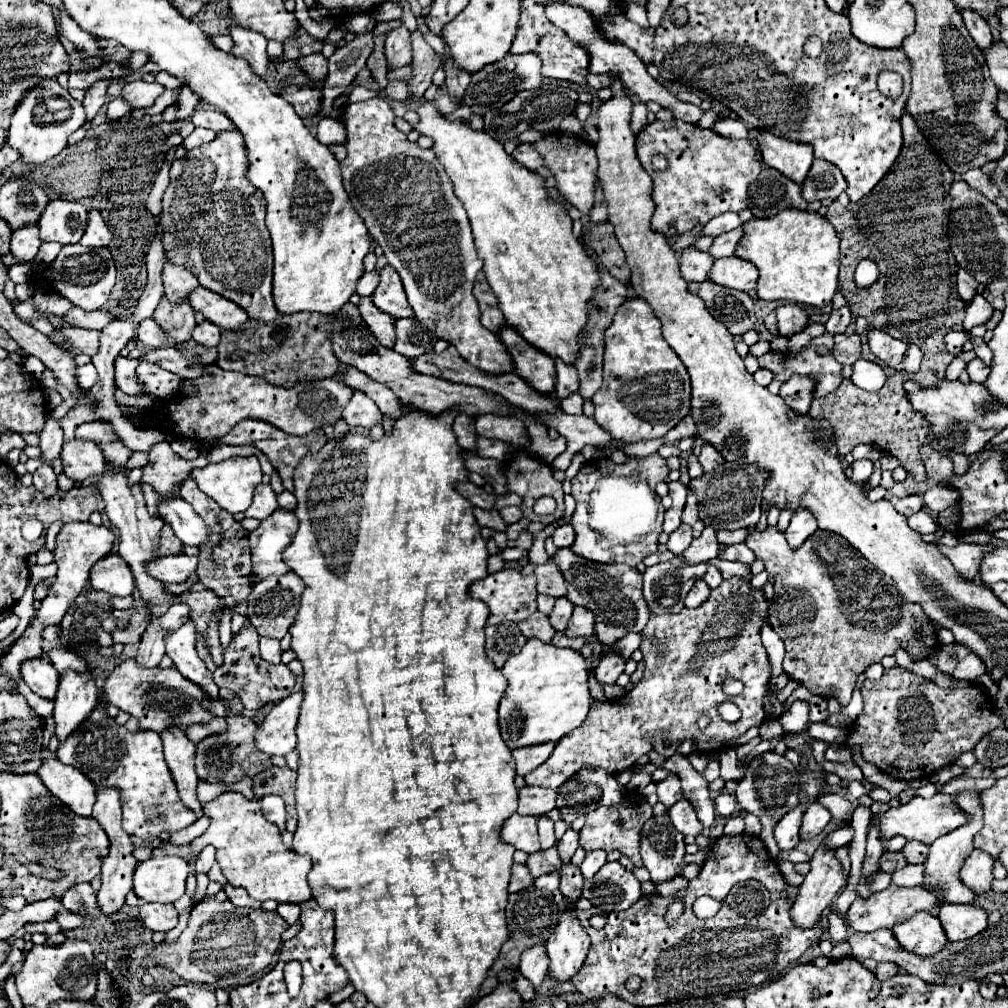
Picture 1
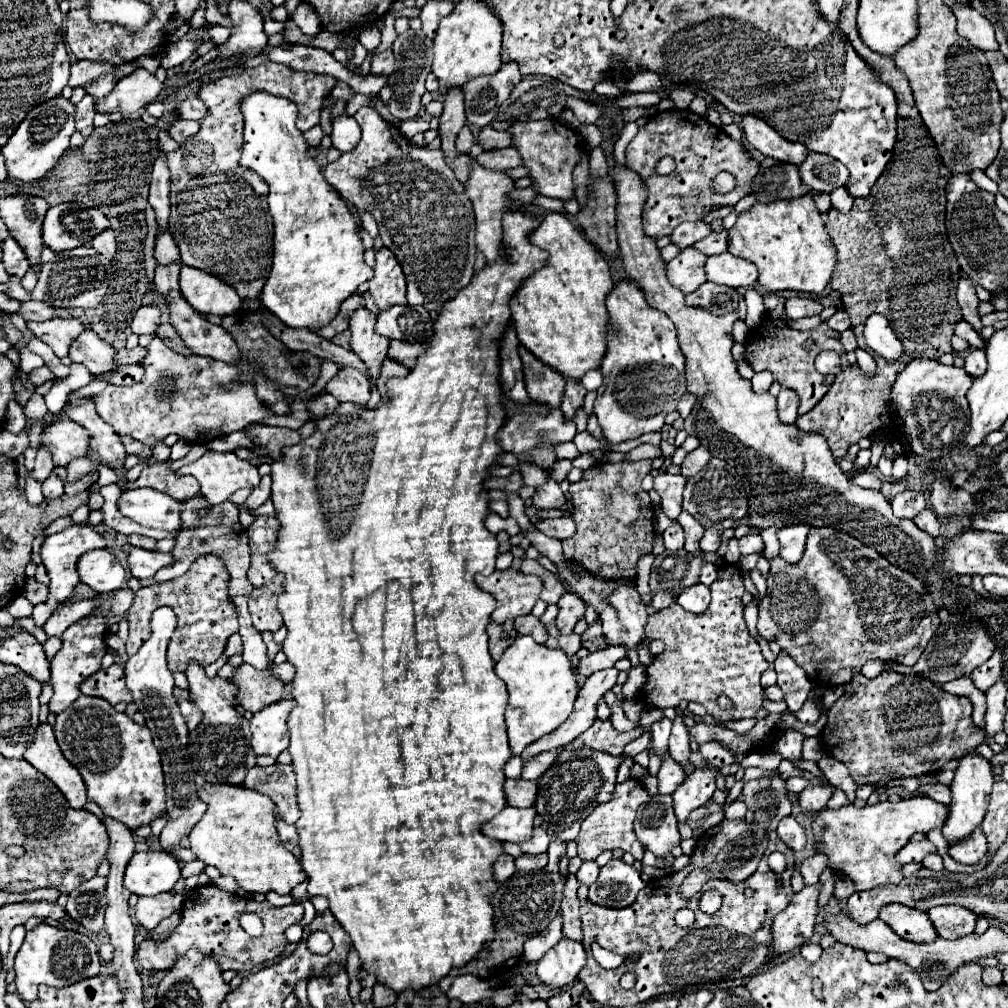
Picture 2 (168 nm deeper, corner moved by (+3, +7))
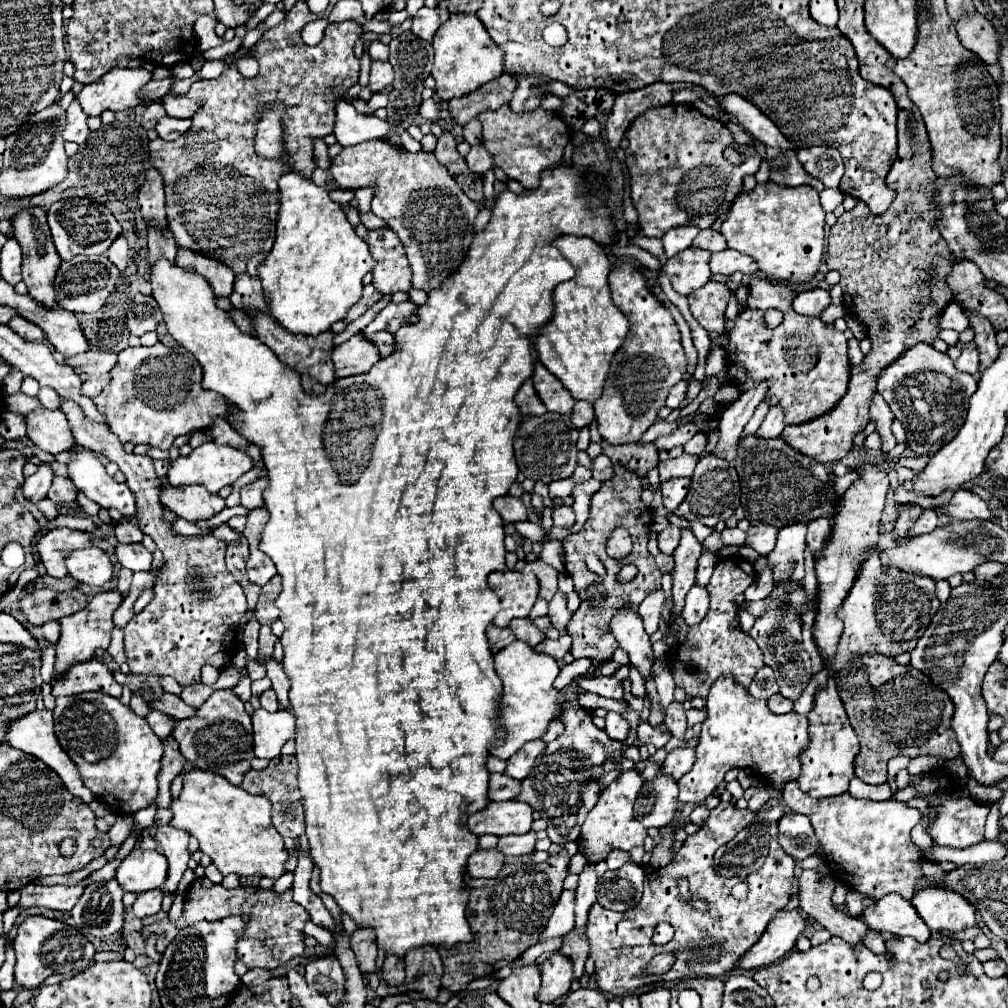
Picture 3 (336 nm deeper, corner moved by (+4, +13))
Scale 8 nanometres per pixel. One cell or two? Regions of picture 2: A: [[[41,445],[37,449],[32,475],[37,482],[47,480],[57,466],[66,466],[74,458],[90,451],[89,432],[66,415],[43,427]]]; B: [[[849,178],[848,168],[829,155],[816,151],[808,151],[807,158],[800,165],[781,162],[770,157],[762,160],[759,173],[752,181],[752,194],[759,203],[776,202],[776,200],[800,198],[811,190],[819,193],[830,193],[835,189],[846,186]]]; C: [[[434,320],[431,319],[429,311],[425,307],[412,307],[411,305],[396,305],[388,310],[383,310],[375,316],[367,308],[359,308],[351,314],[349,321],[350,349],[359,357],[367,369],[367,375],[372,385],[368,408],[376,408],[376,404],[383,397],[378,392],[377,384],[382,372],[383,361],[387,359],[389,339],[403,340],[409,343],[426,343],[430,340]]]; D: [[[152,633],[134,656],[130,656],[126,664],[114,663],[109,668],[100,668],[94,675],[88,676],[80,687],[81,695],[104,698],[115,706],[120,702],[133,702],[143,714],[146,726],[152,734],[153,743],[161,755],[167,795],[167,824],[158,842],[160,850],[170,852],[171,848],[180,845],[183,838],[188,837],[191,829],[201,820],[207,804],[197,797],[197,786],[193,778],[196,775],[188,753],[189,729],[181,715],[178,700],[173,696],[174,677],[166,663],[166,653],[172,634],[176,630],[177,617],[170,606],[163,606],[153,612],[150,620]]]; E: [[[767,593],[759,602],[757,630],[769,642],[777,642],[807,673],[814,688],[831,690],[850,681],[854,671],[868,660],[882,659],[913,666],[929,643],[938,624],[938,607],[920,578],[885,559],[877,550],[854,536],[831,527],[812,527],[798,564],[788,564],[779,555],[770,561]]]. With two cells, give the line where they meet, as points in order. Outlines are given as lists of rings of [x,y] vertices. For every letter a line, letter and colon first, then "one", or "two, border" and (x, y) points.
A: two, border (39, 446), (44, 446), (50, 451), (51, 460), (55, 466)
B: two, border (798, 165), (800, 179), (811, 189)
C: two, border (377, 316), (374, 329), (388, 339)
D: two, border (124, 665), (125, 685), (133, 701)
E: one

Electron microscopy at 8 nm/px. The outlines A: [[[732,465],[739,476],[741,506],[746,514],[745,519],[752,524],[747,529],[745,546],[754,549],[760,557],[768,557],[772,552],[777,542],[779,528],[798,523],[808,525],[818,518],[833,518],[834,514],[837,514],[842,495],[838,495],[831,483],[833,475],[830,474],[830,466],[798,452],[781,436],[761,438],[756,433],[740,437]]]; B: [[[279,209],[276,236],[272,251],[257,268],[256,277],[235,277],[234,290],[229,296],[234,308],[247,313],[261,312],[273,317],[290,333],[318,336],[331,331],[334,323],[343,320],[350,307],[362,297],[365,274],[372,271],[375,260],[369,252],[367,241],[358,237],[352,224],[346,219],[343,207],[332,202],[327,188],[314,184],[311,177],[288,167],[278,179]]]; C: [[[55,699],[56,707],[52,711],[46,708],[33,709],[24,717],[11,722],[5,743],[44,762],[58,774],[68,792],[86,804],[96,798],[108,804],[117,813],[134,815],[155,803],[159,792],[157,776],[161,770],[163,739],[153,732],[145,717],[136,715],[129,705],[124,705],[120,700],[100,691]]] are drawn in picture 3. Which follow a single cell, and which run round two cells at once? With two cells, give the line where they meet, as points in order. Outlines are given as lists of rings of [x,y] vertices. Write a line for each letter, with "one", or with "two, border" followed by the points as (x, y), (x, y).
A: two, border (752, 525), (765, 523), (773, 525), (778, 529)
B: two, border (257, 275), (263, 296), (271, 316)
C: two, border (51, 711), (53, 730), (57, 742), (77, 767), (81, 781), (95, 797)

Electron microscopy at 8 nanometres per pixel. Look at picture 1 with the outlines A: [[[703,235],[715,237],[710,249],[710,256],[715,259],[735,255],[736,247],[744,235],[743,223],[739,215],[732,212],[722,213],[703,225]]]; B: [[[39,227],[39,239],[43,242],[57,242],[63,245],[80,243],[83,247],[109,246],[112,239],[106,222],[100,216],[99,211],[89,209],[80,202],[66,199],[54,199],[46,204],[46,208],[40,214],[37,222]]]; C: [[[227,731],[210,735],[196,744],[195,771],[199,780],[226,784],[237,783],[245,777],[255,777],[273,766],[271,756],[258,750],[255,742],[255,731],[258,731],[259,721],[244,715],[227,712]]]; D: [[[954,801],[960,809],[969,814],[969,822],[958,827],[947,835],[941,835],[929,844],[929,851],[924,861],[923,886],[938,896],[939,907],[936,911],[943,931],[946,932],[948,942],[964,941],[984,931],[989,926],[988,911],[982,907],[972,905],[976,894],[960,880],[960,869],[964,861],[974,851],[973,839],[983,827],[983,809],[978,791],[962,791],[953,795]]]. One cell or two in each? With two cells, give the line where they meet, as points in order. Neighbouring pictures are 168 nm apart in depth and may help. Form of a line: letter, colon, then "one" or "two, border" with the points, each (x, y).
A: two, border (742, 226), (722, 232), (715, 237)
B: two, border (89, 210), (86, 213), (86, 224), (79, 242)
C: one
D: two, border (971, 904), (945, 902), (939, 906)

